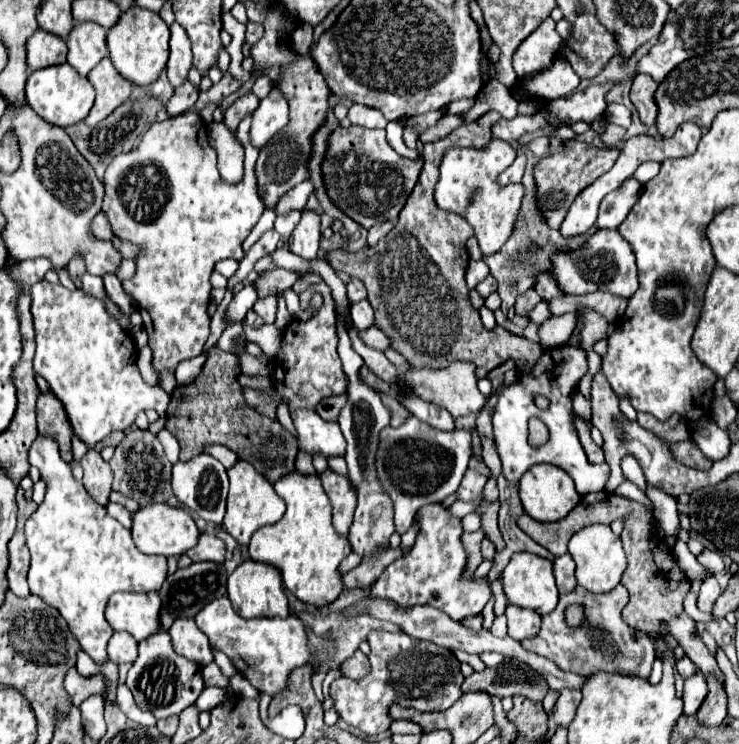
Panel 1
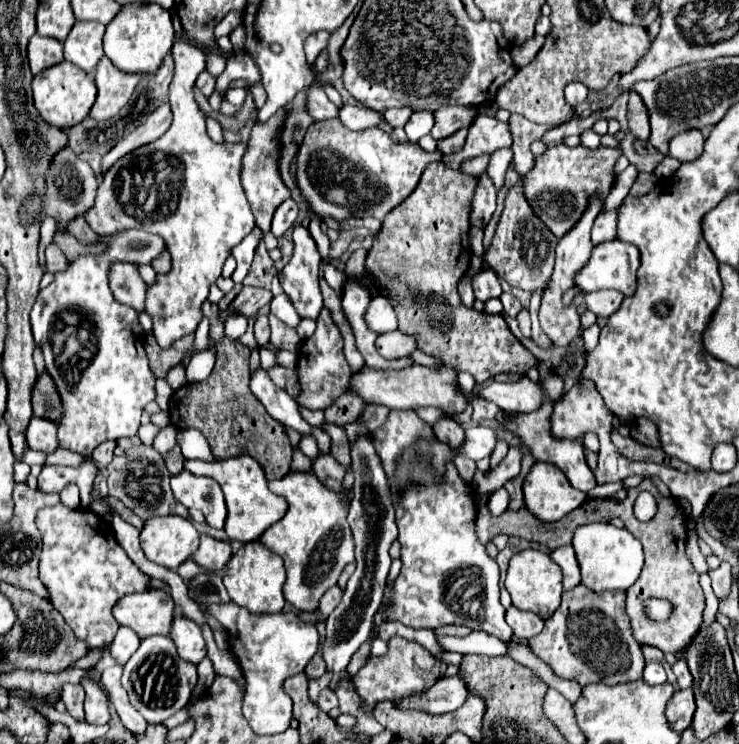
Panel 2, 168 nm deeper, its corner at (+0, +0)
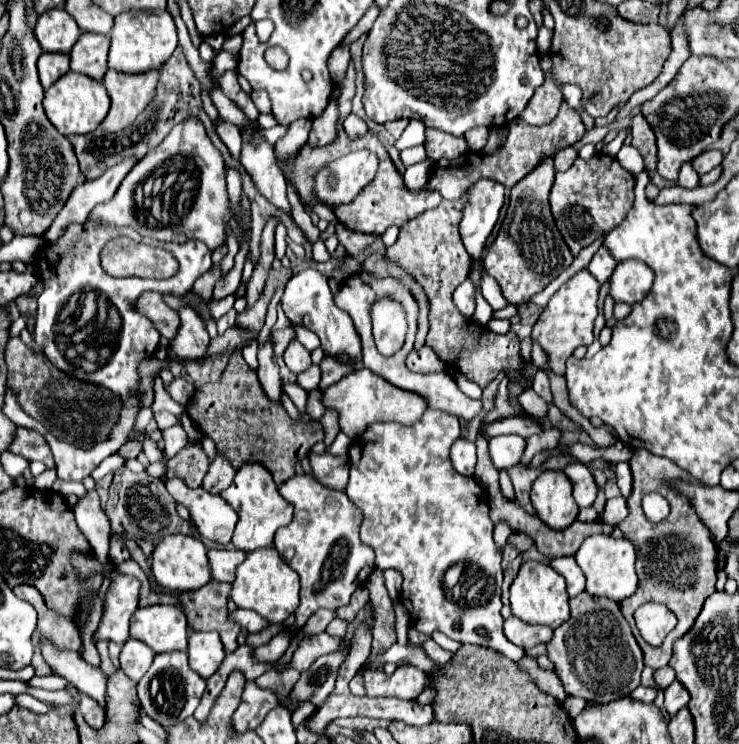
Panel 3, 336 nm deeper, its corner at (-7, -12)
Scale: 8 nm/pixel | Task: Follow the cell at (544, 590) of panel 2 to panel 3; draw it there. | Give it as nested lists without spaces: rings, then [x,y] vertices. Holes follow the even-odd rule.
[[[525,562],[511,584],[511,610],[513,616],[529,624],[545,624],[553,630],[559,628],[569,618],[569,596],[565,590],[565,580],[551,566],[541,562]]]

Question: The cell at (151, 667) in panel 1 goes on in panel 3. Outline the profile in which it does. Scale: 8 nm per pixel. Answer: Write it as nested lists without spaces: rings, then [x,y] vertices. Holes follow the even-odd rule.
[[[185,652],[157,654],[153,658],[151,668],[137,682],[137,698],[139,698],[141,710],[165,728],[175,726],[183,722],[185,718],[189,718],[195,712],[203,692],[205,692],[205,680],[189,668]]]

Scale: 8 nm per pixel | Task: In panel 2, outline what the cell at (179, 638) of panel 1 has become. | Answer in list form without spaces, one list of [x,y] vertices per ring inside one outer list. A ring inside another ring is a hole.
[[[178,614],[174,618],[170,636],[178,648],[178,656],[186,662],[198,664],[202,658],[206,658],[206,642],[202,638],[198,624],[194,624],[192,620]]]

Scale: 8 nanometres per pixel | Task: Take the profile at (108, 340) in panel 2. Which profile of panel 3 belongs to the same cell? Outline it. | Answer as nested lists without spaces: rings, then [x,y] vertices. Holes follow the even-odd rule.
[[[91,222],[71,224],[71,228],[65,230],[65,234],[59,238],[57,244],[43,246],[43,250],[39,254],[37,272],[45,280],[45,290],[37,298],[39,308],[37,308],[35,328],[33,328],[35,342],[39,342],[39,346],[43,346],[45,356],[57,368],[61,368],[69,376],[83,378],[89,384],[107,388],[119,398],[121,408],[117,414],[117,422],[113,424],[107,440],[97,442],[95,446],[85,450],[85,448],[77,448],[73,444],[67,444],[67,442],[55,438],[40,422],[21,410],[21,406],[17,404],[17,396],[9,390],[7,390],[7,398],[5,398],[5,406],[3,406],[3,412],[17,426],[38,431],[45,436],[47,443],[51,446],[51,452],[55,456],[57,476],[59,476],[59,480],[65,480],[65,482],[81,482],[85,476],[91,474],[91,470],[101,460],[115,454],[123,444],[129,444],[129,442],[139,442],[143,452],[147,454],[149,462],[164,460],[167,465],[168,460],[165,460],[162,451],[147,436],[147,432],[135,430],[135,420],[137,420],[137,414],[141,408],[139,364],[143,358],[155,354],[155,348],[159,342],[159,332],[155,330],[151,320],[133,312],[131,304],[145,290],[155,290],[161,294],[169,292],[169,294],[183,298],[193,288],[193,282],[203,272],[207,272],[207,268],[211,268],[211,264],[213,264],[211,252],[207,252],[207,246],[203,242],[197,242],[197,240],[187,240],[185,244],[167,242],[167,248],[171,248],[171,254],[179,260],[179,270],[175,276],[165,278],[165,280],[115,278],[115,276],[109,276],[101,268],[101,262],[99,262],[101,248],[115,236],[127,236],[131,240],[141,240],[145,244],[165,248],[165,242],[145,238],[145,236],[137,234],[133,228],[99,228]],[[65,344],[73,344],[73,346],[81,346],[81,348],[77,348],[75,352],[65,352],[63,350]]]

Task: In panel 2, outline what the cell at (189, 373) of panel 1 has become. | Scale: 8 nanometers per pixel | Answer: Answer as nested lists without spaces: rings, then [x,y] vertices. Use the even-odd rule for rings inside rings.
[[[182,364],[174,366],[174,368],[168,372],[166,382],[170,384],[170,388],[172,388],[172,390],[178,390],[180,386],[184,386],[184,384],[188,382],[188,380],[186,380],[186,372],[184,372],[184,366],[182,366]]]

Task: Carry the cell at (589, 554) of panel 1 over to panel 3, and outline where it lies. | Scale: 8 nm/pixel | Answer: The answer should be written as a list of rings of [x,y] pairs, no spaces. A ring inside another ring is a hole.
[[[595,534],[583,540],[581,548],[575,554],[575,560],[579,564],[579,568],[583,570],[585,578],[587,578],[587,592],[591,596],[603,596],[615,602],[621,602],[625,598],[629,598],[637,586],[639,586],[639,578],[635,572],[635,546],[627,540],[627,538],[613,538],[613,536],[605,536],[605,534]]]

